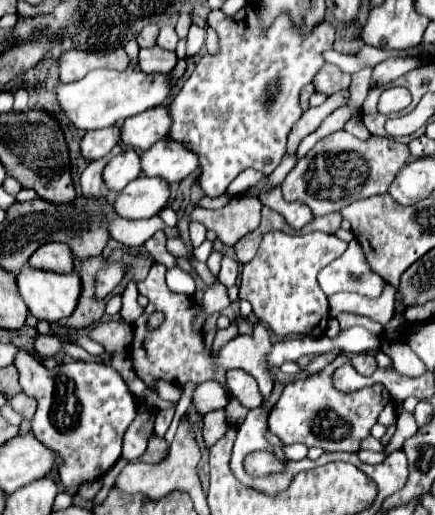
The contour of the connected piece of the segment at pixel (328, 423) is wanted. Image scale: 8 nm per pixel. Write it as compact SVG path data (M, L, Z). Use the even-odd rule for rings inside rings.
M335 358L321 372L307 376L305 380L293 380L285 386L279 402L269 412L269 430L285 444L303 442L309 448L319 446L327 452L357 452L361 442L371 436L377 416L387 404L383 386L375 384L357 392L341 392L333 386L333 372L337 366L339 360Z

